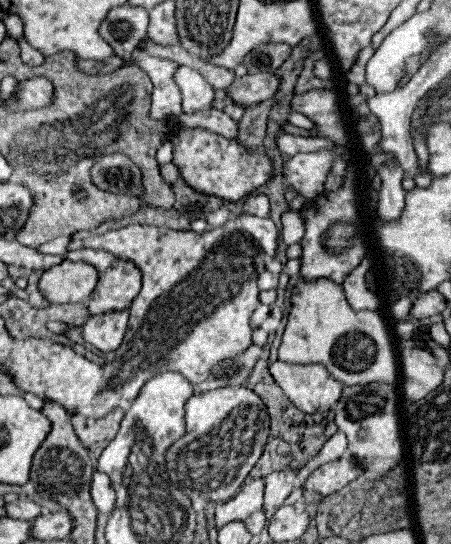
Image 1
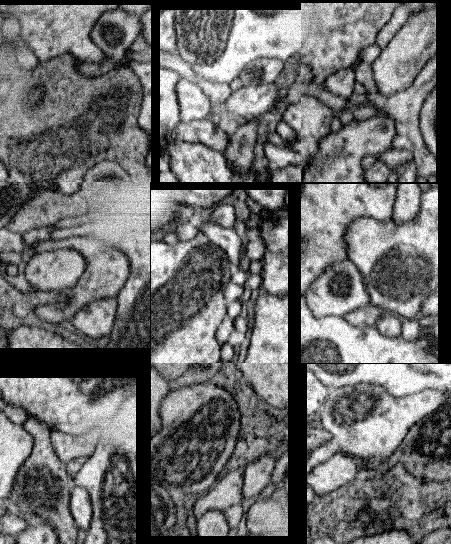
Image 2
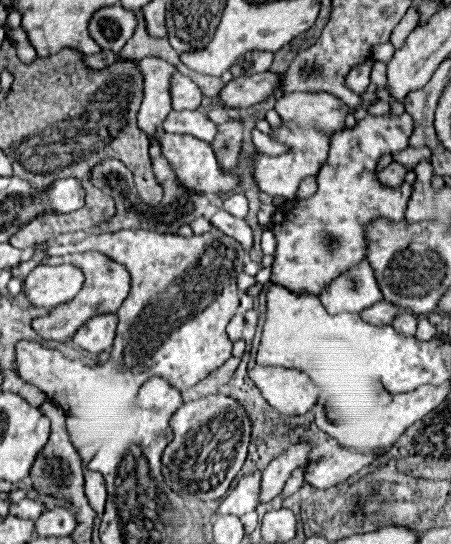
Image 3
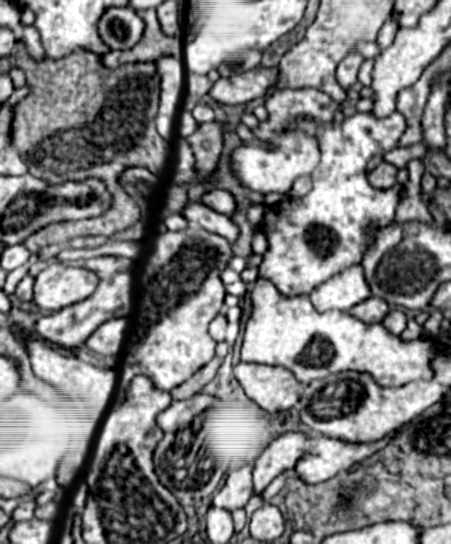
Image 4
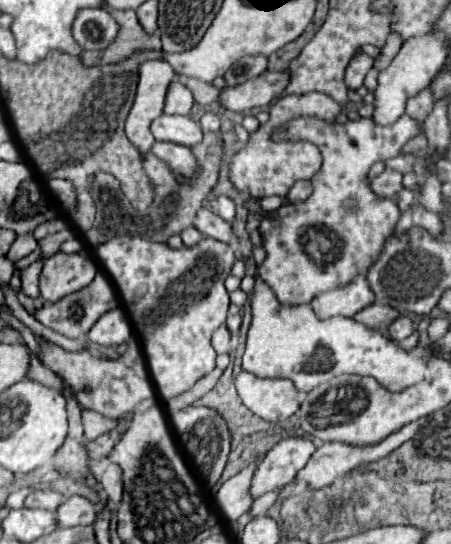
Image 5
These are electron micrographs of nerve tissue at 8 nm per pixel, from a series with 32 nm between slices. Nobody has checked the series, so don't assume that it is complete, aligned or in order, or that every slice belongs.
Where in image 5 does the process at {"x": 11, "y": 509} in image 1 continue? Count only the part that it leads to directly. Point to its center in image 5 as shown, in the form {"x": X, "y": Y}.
{"x": 48, "y": 500}

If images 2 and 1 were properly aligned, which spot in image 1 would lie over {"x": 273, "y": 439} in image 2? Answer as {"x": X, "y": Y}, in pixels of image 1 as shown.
{"x": 301, "y": 445}

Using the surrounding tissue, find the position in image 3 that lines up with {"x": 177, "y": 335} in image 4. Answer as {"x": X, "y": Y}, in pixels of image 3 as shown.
{"x": 194, "y": 339}

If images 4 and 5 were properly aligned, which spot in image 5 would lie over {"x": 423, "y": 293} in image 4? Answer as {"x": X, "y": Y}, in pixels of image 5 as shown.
{"x": 428, "y": 298}

